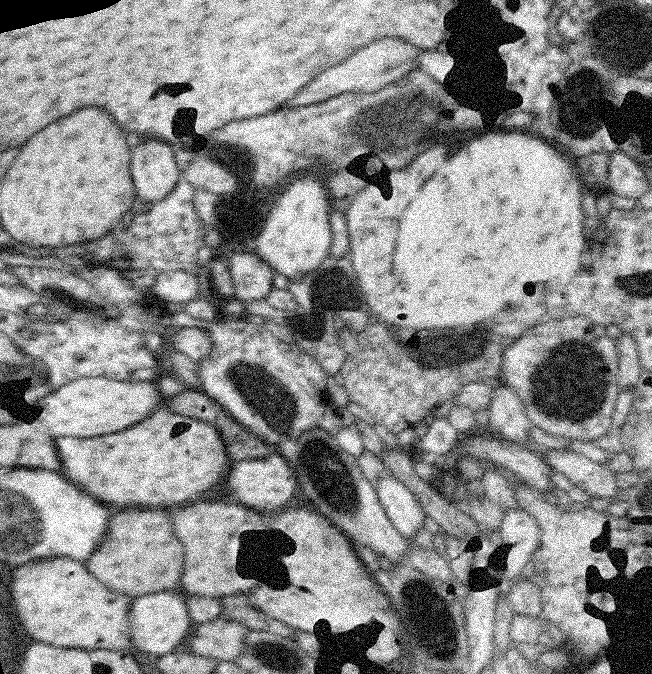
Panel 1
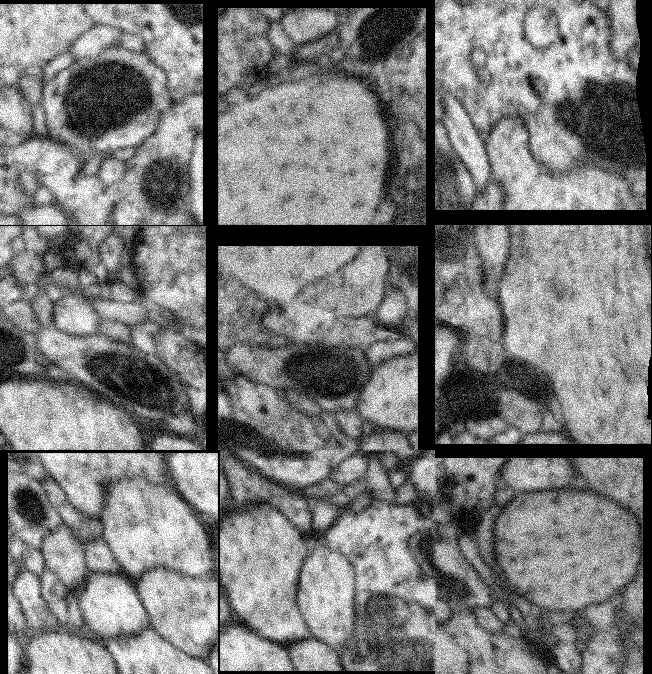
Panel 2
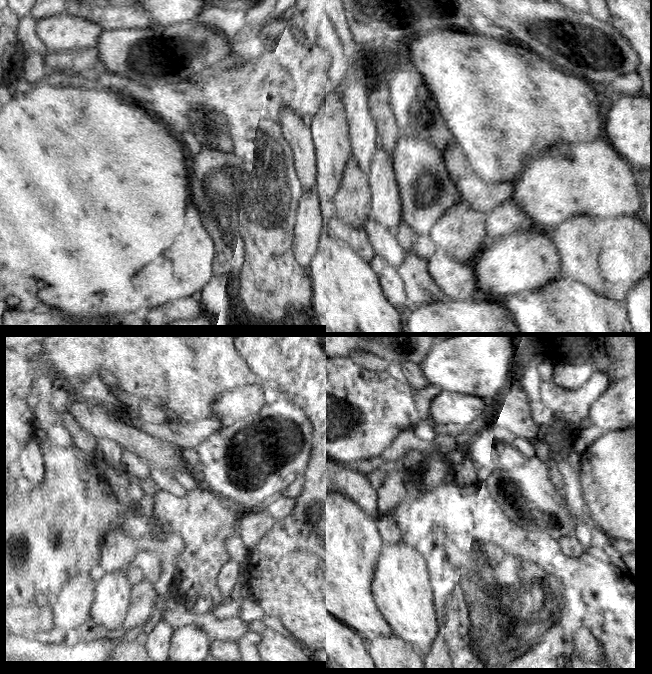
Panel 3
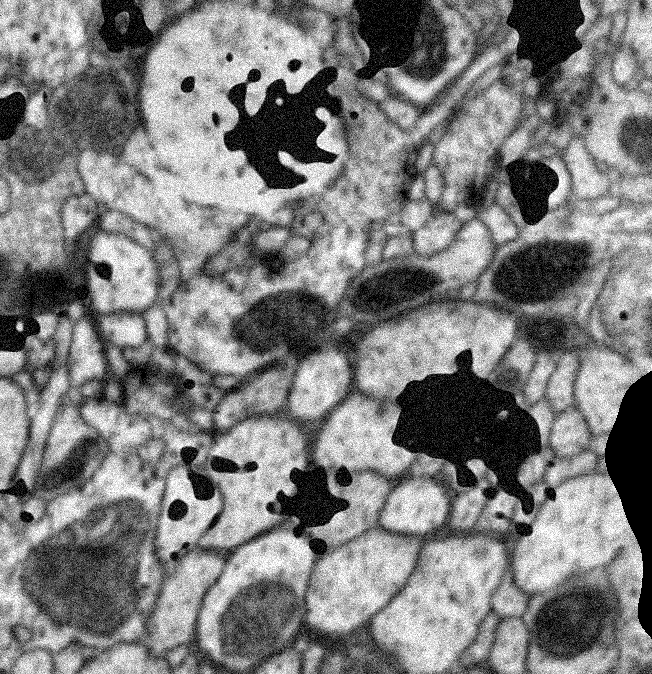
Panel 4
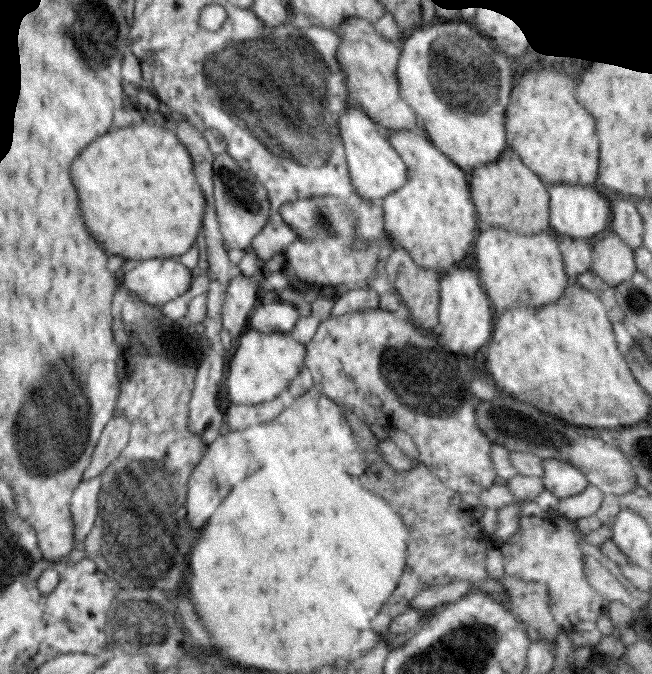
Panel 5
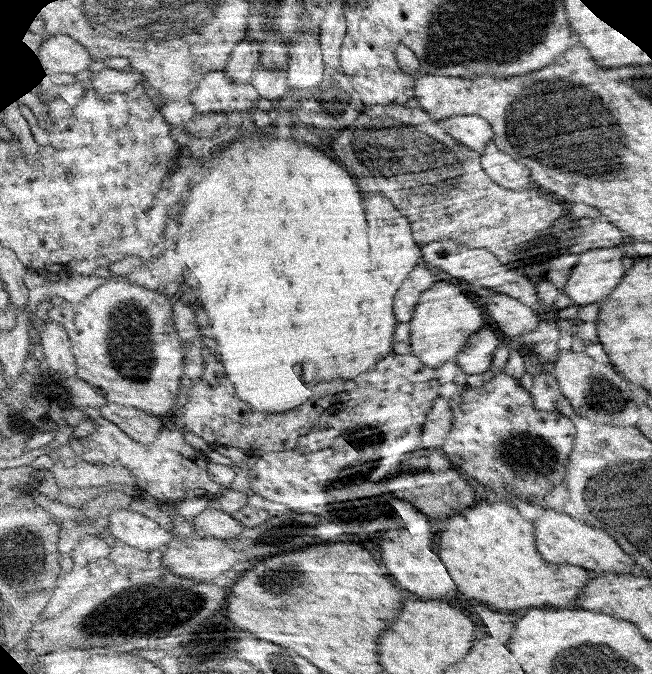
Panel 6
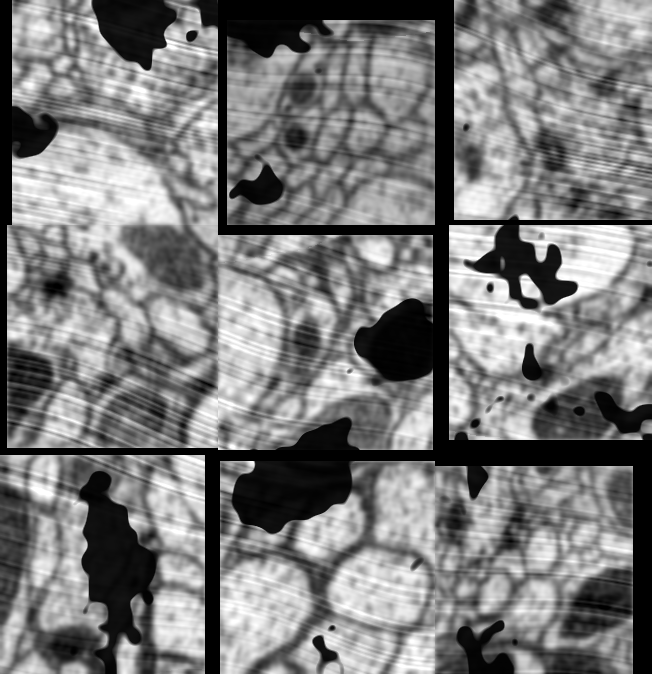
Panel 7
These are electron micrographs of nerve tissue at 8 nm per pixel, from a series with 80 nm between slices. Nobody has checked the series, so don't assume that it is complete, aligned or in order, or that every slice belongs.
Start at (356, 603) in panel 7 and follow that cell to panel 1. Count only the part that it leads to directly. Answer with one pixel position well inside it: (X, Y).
(228, 555)

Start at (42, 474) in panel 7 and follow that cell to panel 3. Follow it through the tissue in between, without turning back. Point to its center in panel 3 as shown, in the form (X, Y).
(305, 155)

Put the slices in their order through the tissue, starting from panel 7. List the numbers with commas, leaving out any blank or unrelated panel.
7, 6, 5, 4, 3, 2, 1

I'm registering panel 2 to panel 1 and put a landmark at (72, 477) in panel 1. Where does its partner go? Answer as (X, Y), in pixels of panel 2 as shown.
(269, 634)

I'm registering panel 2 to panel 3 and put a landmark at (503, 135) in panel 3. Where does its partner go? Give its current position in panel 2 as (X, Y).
(90, 477)

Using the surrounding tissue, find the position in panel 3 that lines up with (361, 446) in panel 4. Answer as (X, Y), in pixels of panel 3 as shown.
(595, 196)

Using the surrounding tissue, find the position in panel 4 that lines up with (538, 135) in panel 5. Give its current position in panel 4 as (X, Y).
(341, 579)

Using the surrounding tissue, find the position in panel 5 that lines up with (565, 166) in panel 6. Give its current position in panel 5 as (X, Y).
(90, 387)

